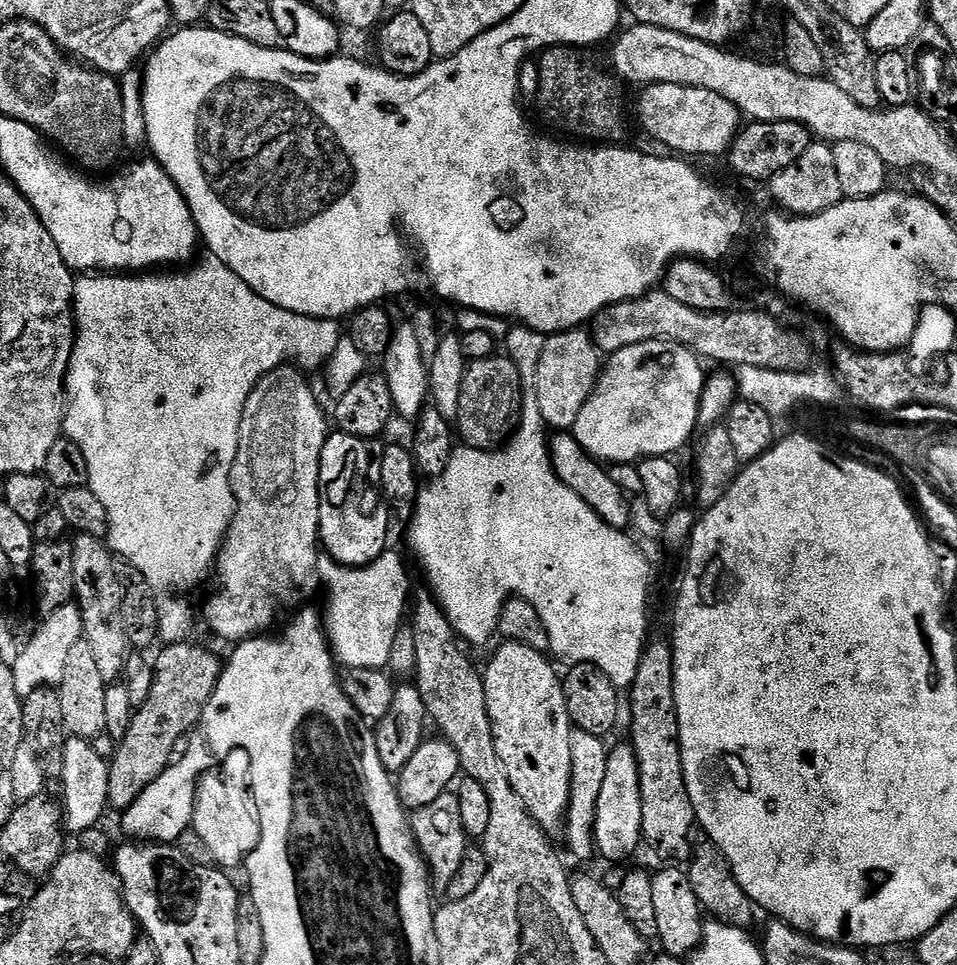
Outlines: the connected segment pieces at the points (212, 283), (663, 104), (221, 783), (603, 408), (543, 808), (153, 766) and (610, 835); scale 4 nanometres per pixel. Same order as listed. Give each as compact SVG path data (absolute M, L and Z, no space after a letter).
M212 254L209 260L201 262L197 268L168 270L165 276L160 274L84 274L77 281L76 316L78 335L76 349L72 352L72 367L69 369L68 392L73 405L80 404L84 396L100 396L100 412L79 412L76 406L69 407L66 417L71 439L79 444L86 454L90 466L88 475L90 487L106 506L111 524L110 547L117 557L129 560L137 568L139 575L152 584L157 593L169 592L176 596L179 592L192 592L208 575L213 575L221 548L228 539L228 530L236 516L236 495L232 489L232 471L234 462L240 453L240 431L244 425L244 411L250 394L267 372L287 365L297 356L305 369L320 368L328 359L328 376L333 397L344 396L351 386L367 369L367 357L358 348L356 341L345 336L340 341L340 324L334 320L316 320L313 316L294 314L285 308L274 306L266 297L252 288L219 255Z
M650 84L643 89L640 96L640 124L660 144L673 148L673 153L692 156L723 157L732 147L737 132L742 127L742 113L722 94L716 94L705 88L687 88L681 84Z
M236 748L229 756L217 763L215 768L208 769L200 777L196 785L196 810L192 814L192 828L199 840L208 848L207 855L216 860L215 863L221 869L232 870L235 864L243 865L248 855L260 844L260 838L264 834L262 823L262 808L258 803L258 796L252 793L254 788L254 756L244 748Z
M651 340L613 352L609 360L612 361L603 365L596 389L590 394L586 406L582 406L582 414L578 414L574 425L576 440L591 456L609 465L636 464L645 457L676 454L674 452L698 432L700 399L706 379L701 357L677 340Z
M508 640L492 656L488 669L482 675L486 686L488 713L492 719L492 733L510 770L510 782L514 790L527 806L536 823L549 834L565 831L566 817L572 802L572 734L574 725L568 713L568 703L562 683L561 673L556 673L557 665L545 653L521 640Z
M169 643L168 649L160 657L155 657L150 698L135 709L130 730L126 730L126 738L119 741L119 748L108 766L108 803L113 809L129 808L138 794L142 794L142 790L146 790L146 786L150 786L150 782L157 780L173 763L180 739L184 735L185 739L200 723L204 708L218 686L222 660L210 649L192 643Z
M624 742L608 753L606 778L602 781L602 794L598 796L594 844L609 863L618 864L630 857L642 844L642 794L640 793L640 762L631 743Z

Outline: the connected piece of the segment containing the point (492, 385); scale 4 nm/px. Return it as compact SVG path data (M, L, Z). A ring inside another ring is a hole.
M495 354L473 359L462 378L462 394L458 413L458 432L465 445L474 448L495 450L513 435L514 425L521 414L521 392L519 368L507 354Z

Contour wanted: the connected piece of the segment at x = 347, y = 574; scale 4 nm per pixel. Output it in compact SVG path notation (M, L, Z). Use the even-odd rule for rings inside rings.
M386 550L373 564L348 568L337 562L321 567L319 579L328 587L326 631L335 659L345 669L387 669L394 636L406 620L404 603L408 600L408 572L404 560L393 550Z

